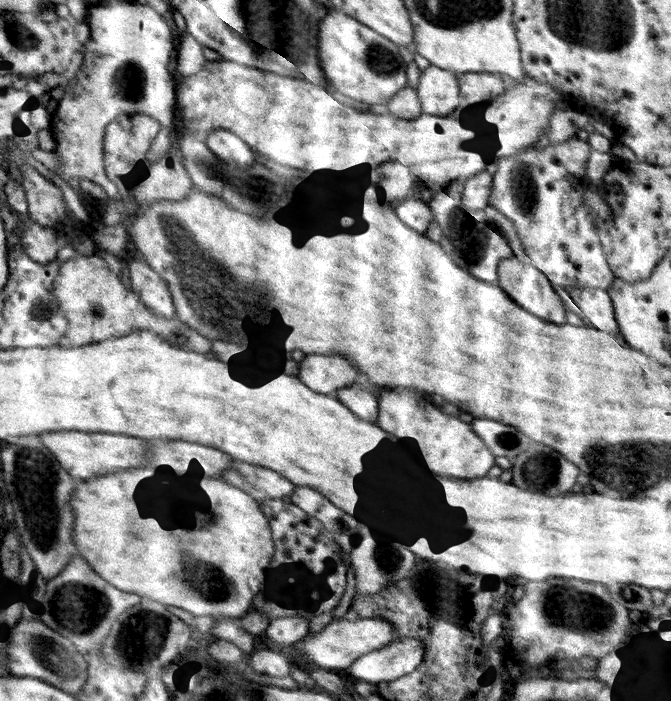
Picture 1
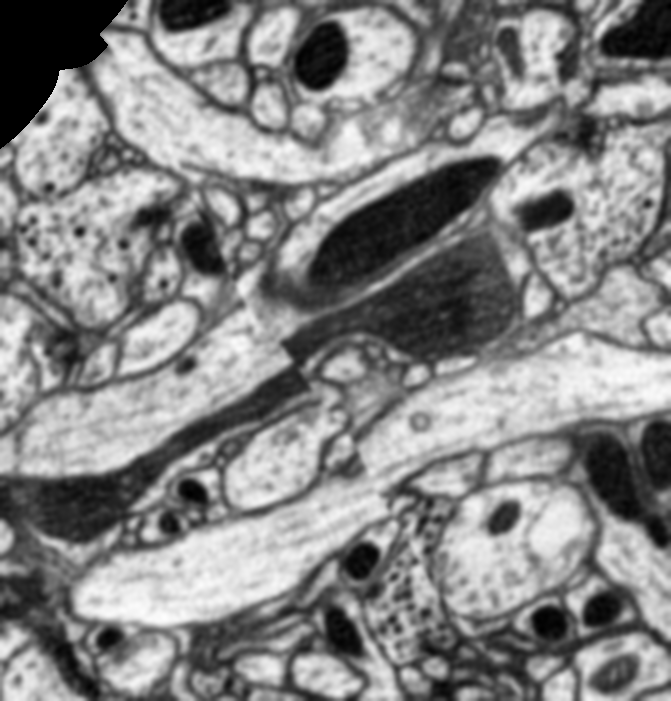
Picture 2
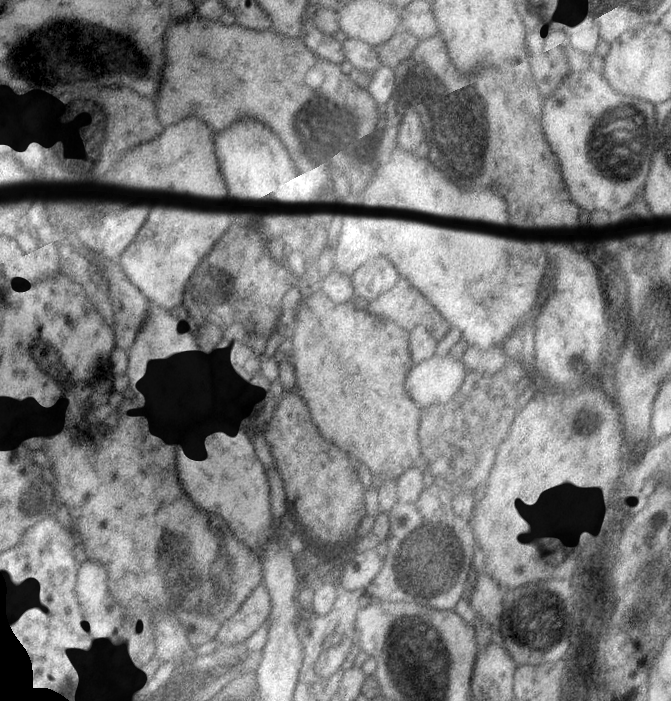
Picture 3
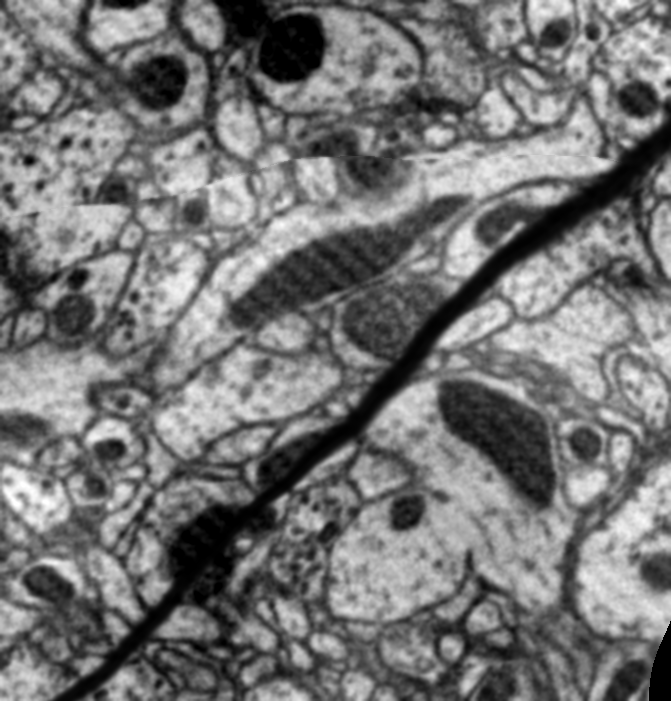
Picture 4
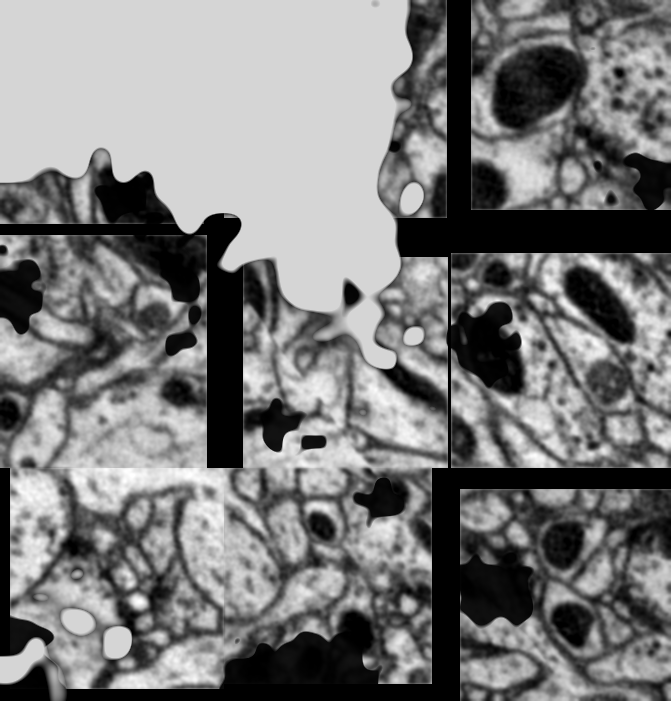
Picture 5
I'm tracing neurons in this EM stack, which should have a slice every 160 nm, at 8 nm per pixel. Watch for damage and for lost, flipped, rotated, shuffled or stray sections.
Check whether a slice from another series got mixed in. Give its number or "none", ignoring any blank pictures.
3

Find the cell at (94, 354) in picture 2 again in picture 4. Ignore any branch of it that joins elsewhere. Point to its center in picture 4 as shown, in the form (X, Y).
(32, 323)

